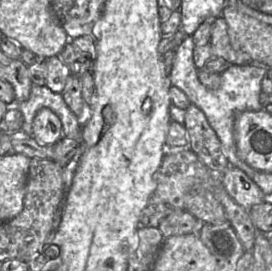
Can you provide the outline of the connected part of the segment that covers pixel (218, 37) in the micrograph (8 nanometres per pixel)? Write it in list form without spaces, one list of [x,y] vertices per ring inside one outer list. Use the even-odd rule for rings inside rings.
[[[217,17],[211,27],[209,40],[212,57],[222,58],[231,65],[251,64],[251,57],[233,48],[227,31],[226,21]]]

